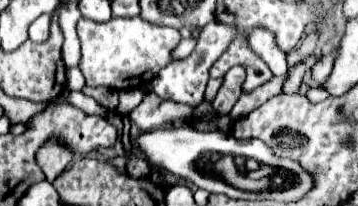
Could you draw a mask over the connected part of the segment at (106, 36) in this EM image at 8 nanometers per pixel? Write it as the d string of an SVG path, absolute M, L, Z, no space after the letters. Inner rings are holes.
M140 16L112 18L104 24L80 18L78 38L82 48L78 68L84 74L86 86L106 86L114 90L140 88L148 84L170 62L170 52L180 42L180 34L176 28L154 26Z

